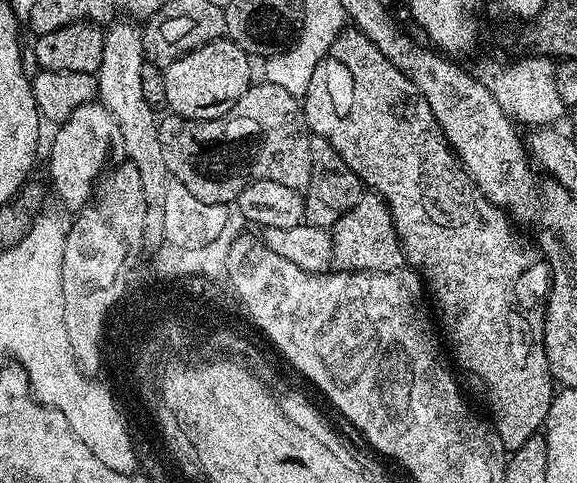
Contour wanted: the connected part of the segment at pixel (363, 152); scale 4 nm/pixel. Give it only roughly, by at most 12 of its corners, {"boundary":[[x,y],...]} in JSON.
{"boundary":[[354,27],[301,99],[389,207],[504,449],[544,428],[549,266]]}

